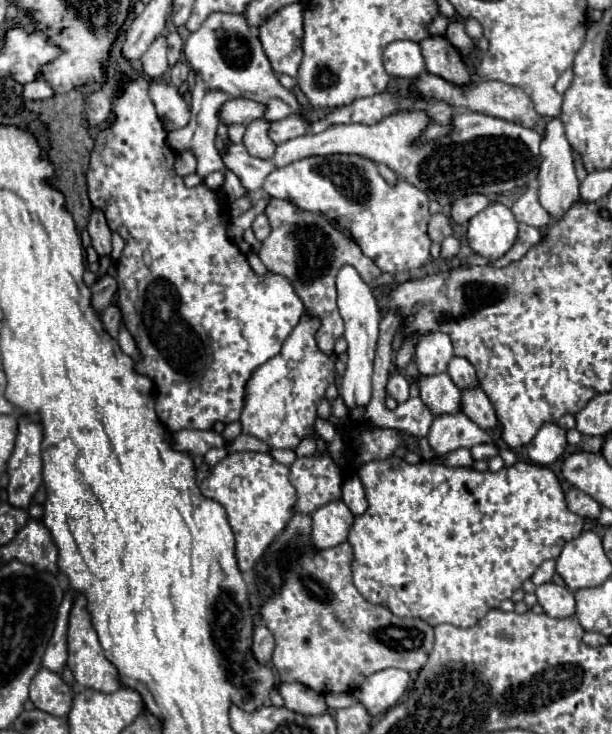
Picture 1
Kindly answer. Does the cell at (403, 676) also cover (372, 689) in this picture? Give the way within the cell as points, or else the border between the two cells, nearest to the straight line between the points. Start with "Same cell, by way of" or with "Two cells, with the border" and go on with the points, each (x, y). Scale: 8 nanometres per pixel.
Same cell, by way of (387, 683)

